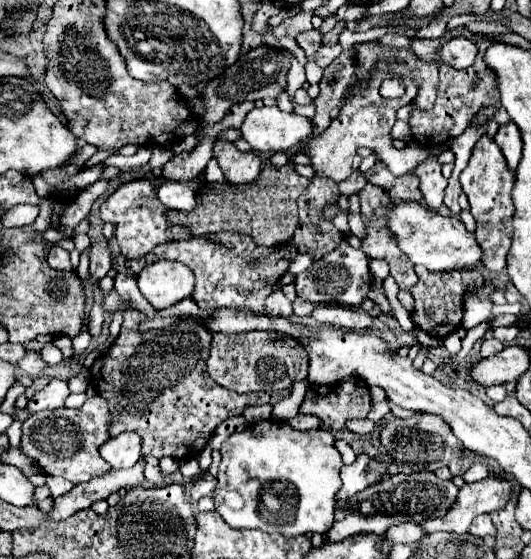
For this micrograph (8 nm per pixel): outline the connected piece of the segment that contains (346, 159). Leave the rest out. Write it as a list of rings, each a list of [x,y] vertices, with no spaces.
[[[379,72],[373,76],[373,80],[369,84],[361,84],[353,90],[353,94],[345,100],[345,104],[341,106],[341,112],[339,116],[331,122],[331,126],[315,136],[315,138],[309,138],[307,144],[303,146],[303,152],[307,154],[307,158],[311,160],[311,168],[315,172],[315,176],[321,176],[321,178],[329,178],[333,182],[343,182],[347,180],[351,174],[353,174],[353,158],[355,158],[355,150],[359,146],[367,146],[371,150],[375,150],[375,154],[385,162],[385,166],[391,170],[391,174],[395,176],[403,176],[407,174],[411,168],[415,168],[421,160],[429,158],[431,154],[419,146],[419,144],[407,144],[405,148],[397,150],[393,148],[393,140],[389,136],[393,124],[395,124],[395,112],[409,104],[415,96],[417,96],[417,86],[415,82],[411,80],[403,80],[405,84],[405,96],[401,98],[383,98],[379,94],[379,88],[381,88],[381,82],[385,80],[385,72]]]

